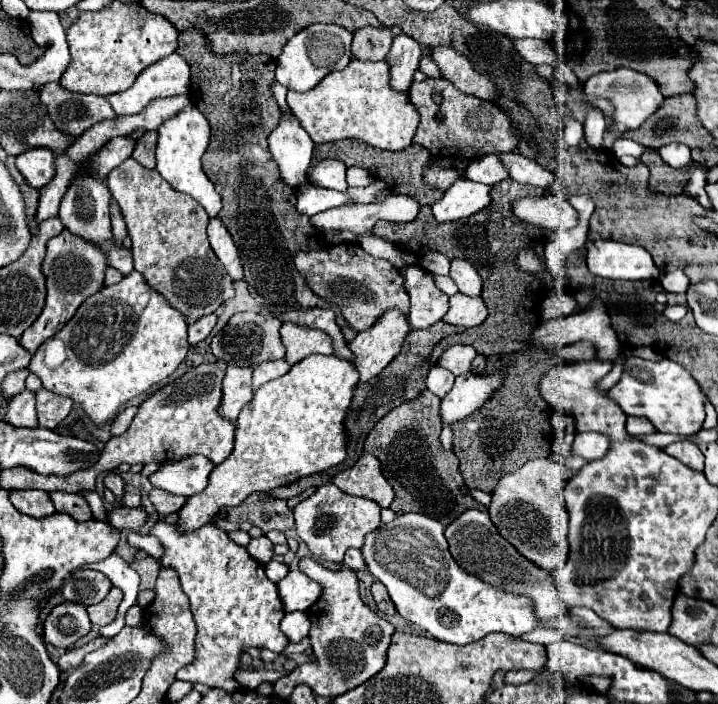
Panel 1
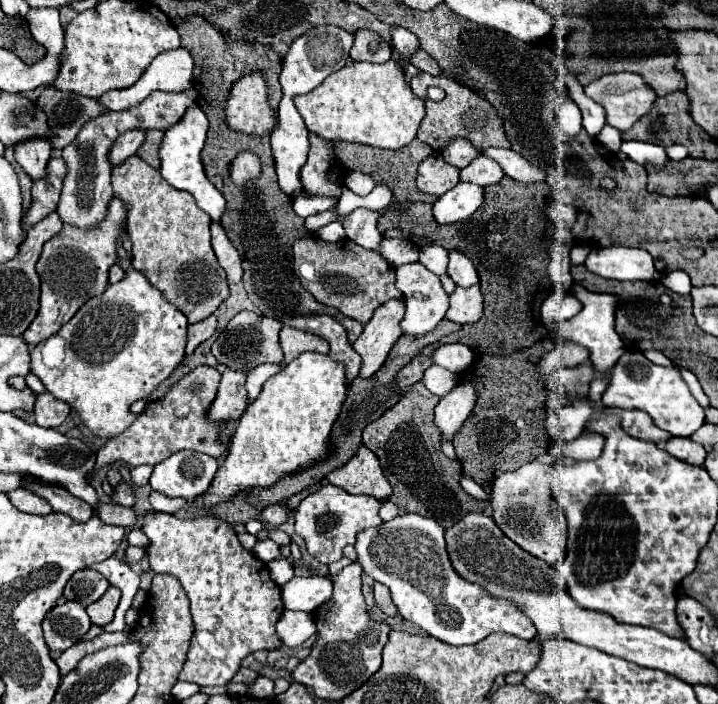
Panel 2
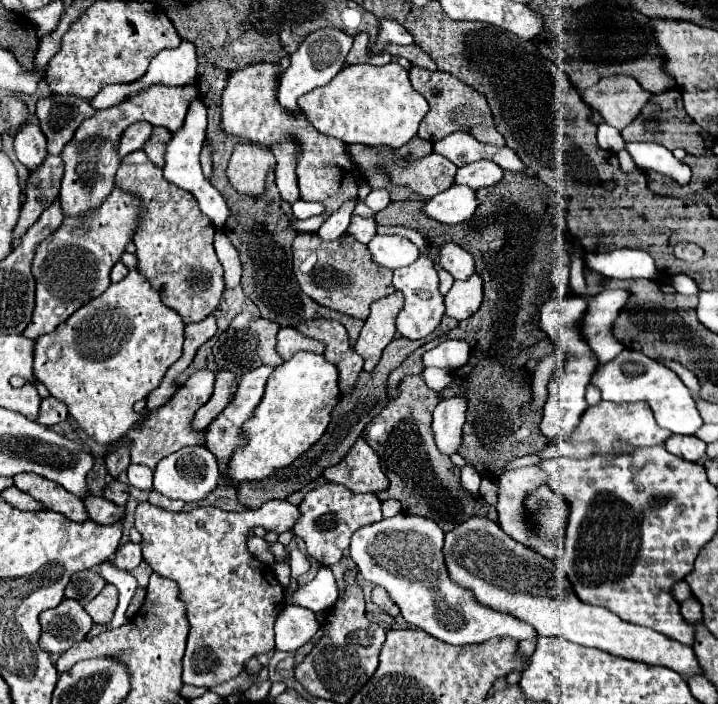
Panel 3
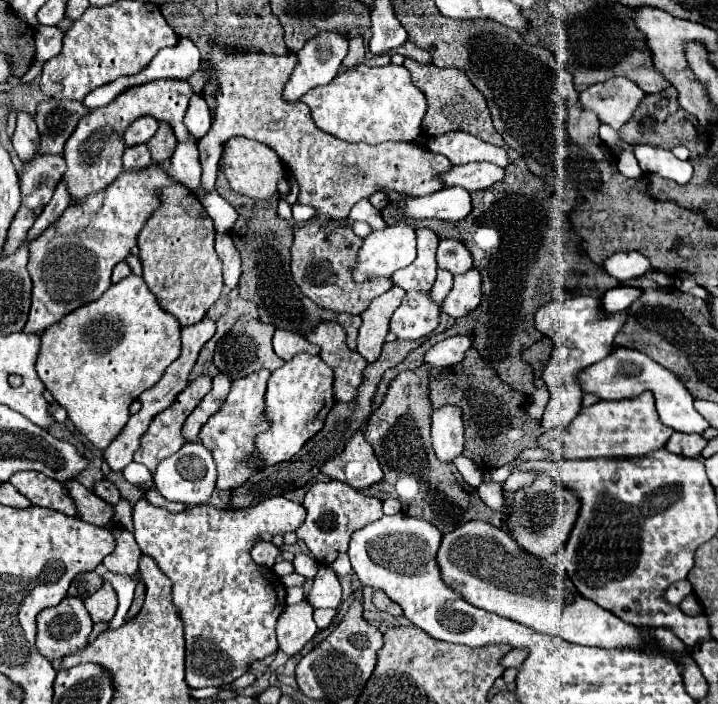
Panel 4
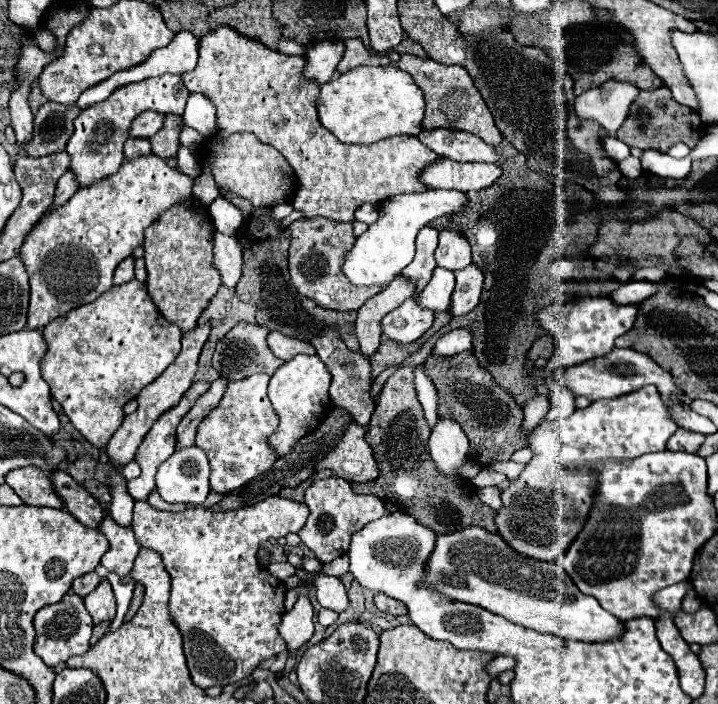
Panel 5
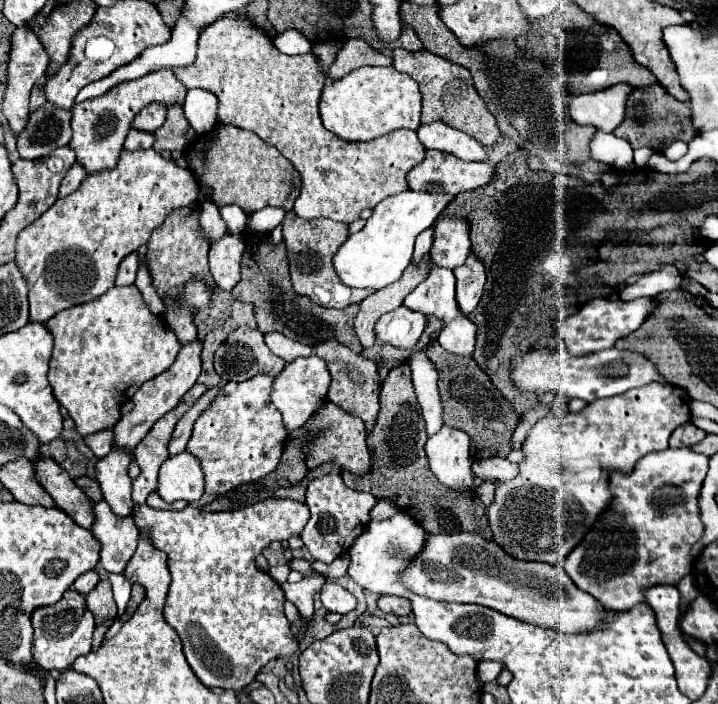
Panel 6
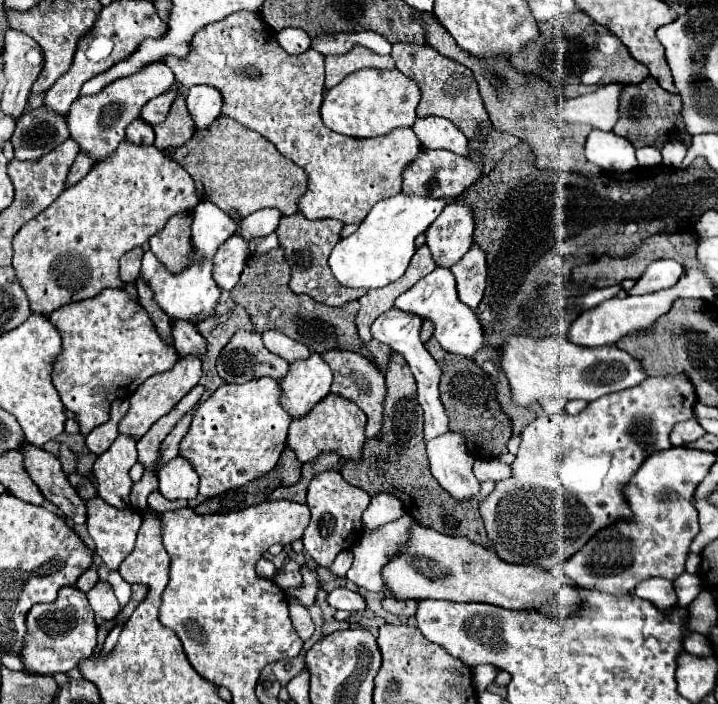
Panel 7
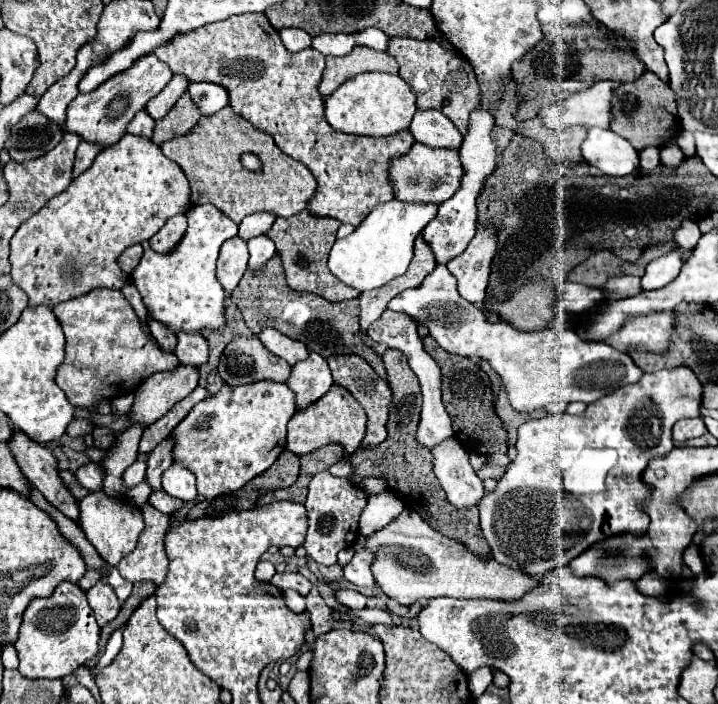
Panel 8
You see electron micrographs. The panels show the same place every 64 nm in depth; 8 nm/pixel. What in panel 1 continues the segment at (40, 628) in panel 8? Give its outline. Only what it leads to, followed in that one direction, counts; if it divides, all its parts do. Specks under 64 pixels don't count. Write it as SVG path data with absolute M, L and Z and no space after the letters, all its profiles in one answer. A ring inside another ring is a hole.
M62 602L54 606L44 620L44 640L56 648L70 648L78 638L90 632L90 620L84 606Z

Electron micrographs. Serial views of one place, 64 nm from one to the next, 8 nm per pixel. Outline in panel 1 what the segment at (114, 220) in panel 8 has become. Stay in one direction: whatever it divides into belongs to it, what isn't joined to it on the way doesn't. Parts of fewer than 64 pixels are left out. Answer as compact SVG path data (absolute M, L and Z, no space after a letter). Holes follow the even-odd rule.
M62 230L56 238L50 238L46 244L46 258L42 262L42 274L46 276L46 304L42 314L36 318L36 322L22 334L20 344L34 354L36 348L52 338L80 308L80 304L102 290L104 286L104 272L108 268L106 262L106 250L96 246L94 242L90 244L88 240L72 234L70 230Z

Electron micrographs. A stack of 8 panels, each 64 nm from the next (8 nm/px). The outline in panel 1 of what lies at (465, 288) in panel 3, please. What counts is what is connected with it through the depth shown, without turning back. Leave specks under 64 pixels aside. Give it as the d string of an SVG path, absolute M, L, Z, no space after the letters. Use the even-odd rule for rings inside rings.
M456 292L454 296L450 296L450 310L446 312L444 322L472 328L472 326L482 324L486 316L488 312L482 298L468 298L466 294Z

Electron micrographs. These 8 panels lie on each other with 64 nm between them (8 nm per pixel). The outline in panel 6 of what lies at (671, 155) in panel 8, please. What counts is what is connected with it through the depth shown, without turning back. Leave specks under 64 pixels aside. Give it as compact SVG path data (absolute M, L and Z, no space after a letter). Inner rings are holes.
M672 142L662 154L668 158L668 160L680 160L684 154L686 154L688 146L684 142Z

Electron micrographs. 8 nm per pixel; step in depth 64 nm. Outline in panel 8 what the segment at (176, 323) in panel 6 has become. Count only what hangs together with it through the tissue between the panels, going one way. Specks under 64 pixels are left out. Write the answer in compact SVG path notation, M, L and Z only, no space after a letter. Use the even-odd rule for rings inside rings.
M178 334L178 346L174 350L178 356L180 364L190 364L190 366L202 366L208 362L208 342L200 334Z

